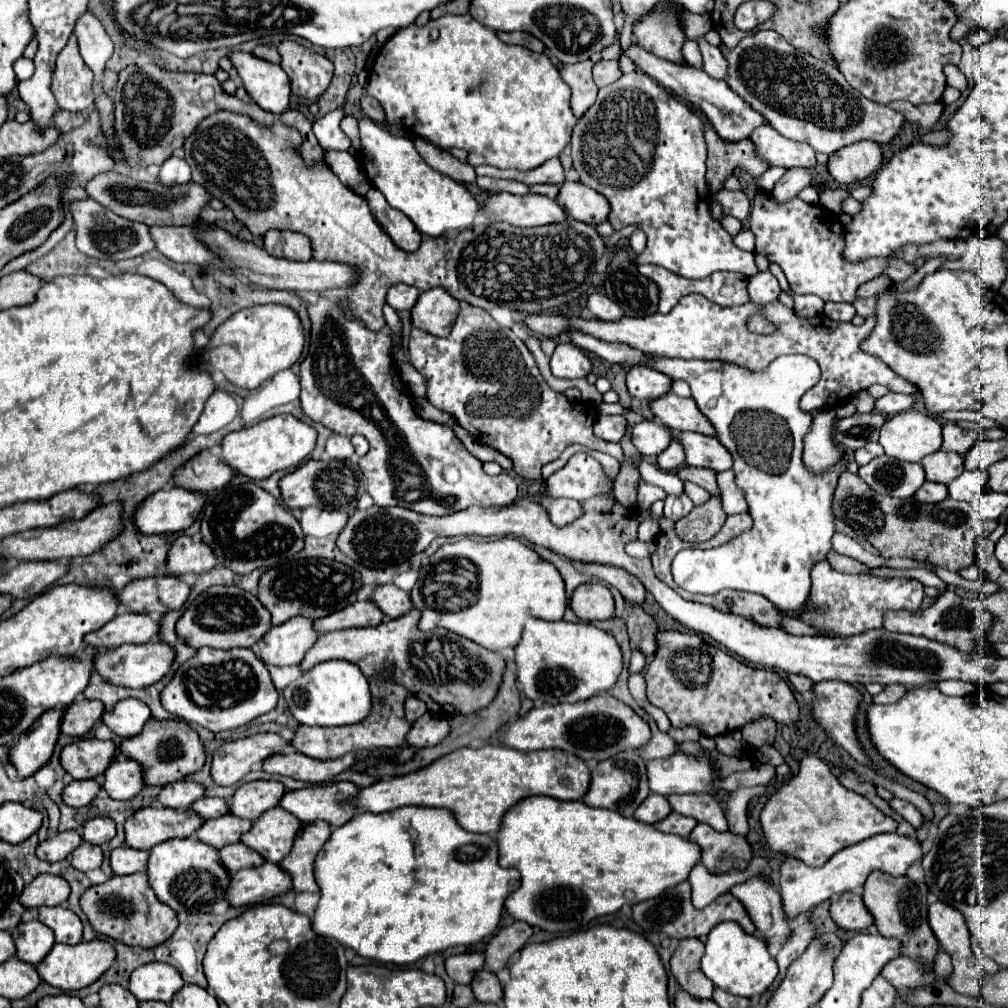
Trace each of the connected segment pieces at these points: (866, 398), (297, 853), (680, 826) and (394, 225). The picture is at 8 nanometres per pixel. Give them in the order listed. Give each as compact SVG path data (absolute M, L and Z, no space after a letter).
M865 390L865 394L863 393L859 398L857 395L854 396L853 400L851 400L851 403L853 403L857 409L858 413L870 413L874 409L875 399L872 398Z
M324 820L304 824L300 834L294 840L292 852L280 862L280 866L286 872L290 872L292 884L296 890L306 890L306 892L320 890L314 878L314 858L322 850L322 846L328 842L330 834L332 834L332 828Z
M672 812L672 814L668 814L664 820L660 820L660 822L654 824L654 826L656 826L658 830L662 830L662 832L672 832L672 834L678 834L678 836L688 838L696 824L698 824L698 822L696 822L694 818L690 818L690 816L680 816L678 812Z
M370 186L366 200L370 204L374 220L382 230L386 230L386 234L394 244L398 244L398 248L402 248L404 252L418 250L422 234L414 228L414 224L410 224L410 220L406 220L406 216L402 216L402 212L394 212L394 208L386 204L386 198L382 196L382 192L378 192L378 188Z

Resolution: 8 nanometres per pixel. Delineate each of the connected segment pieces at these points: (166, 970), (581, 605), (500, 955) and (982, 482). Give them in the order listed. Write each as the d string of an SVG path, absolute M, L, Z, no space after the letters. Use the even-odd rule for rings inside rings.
M154 962L136 968L130 976L130 992L140 1000L164 1000L170 1002L174 992L178 992L186 982L180 972L170 964Z
M604 584L578 586L570 598L570 608L582 622L614 618L614 598Z
M516 920L510 926L502 926L486 946L488 968L492 972L506 968L510 958L526 944L530 936L532 936L532 926L522 920Z
M964 470L958 478L948 484L948 496L954 500L974 500L976 494L984 492L988 486L986 470Z

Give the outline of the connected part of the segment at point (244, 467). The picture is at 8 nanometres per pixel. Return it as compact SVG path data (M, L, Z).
M278 414L254 426L230 432L222 440L222 460L226 460L226 464L252 480L264 480L278 470L300 466L316 448L316 438L318 432L306 422L294 418L292 414Z

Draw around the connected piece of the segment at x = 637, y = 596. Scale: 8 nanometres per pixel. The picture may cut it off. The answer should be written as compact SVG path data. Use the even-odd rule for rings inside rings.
M586 564L584 566L592 576L602 578L604 582L612 584L626 602L630 602L632 606L644 606L646 602L646 588L642 586L640 580L636 580L636 576L628 574L622 568L614 568L614 566L602 566L602 564Z

